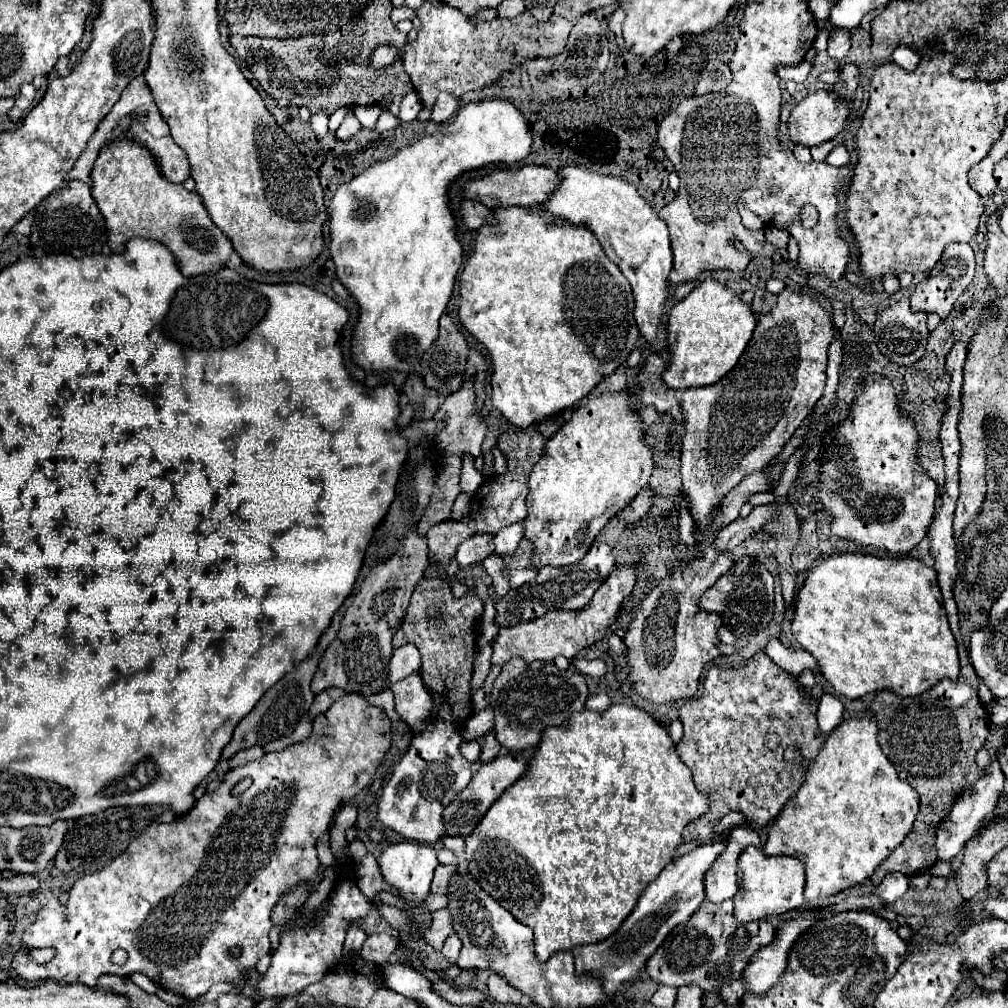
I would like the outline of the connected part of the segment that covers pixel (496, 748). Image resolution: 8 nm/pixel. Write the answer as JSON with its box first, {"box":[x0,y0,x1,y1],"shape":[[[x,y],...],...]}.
{"box":[478,731,500,763],"shape":[[[490,731],[488,735],[486,735],[486,739],[484,739],[486,743],[482,745],[482,753],[480,753],[480,759],[478,759],[478,763],[488,763],[488,761],[492,761],[494,757],[498,757],[498,753],[500,753],[500,745],[498,745],[498,741],[494,739],[494,733]]]}

